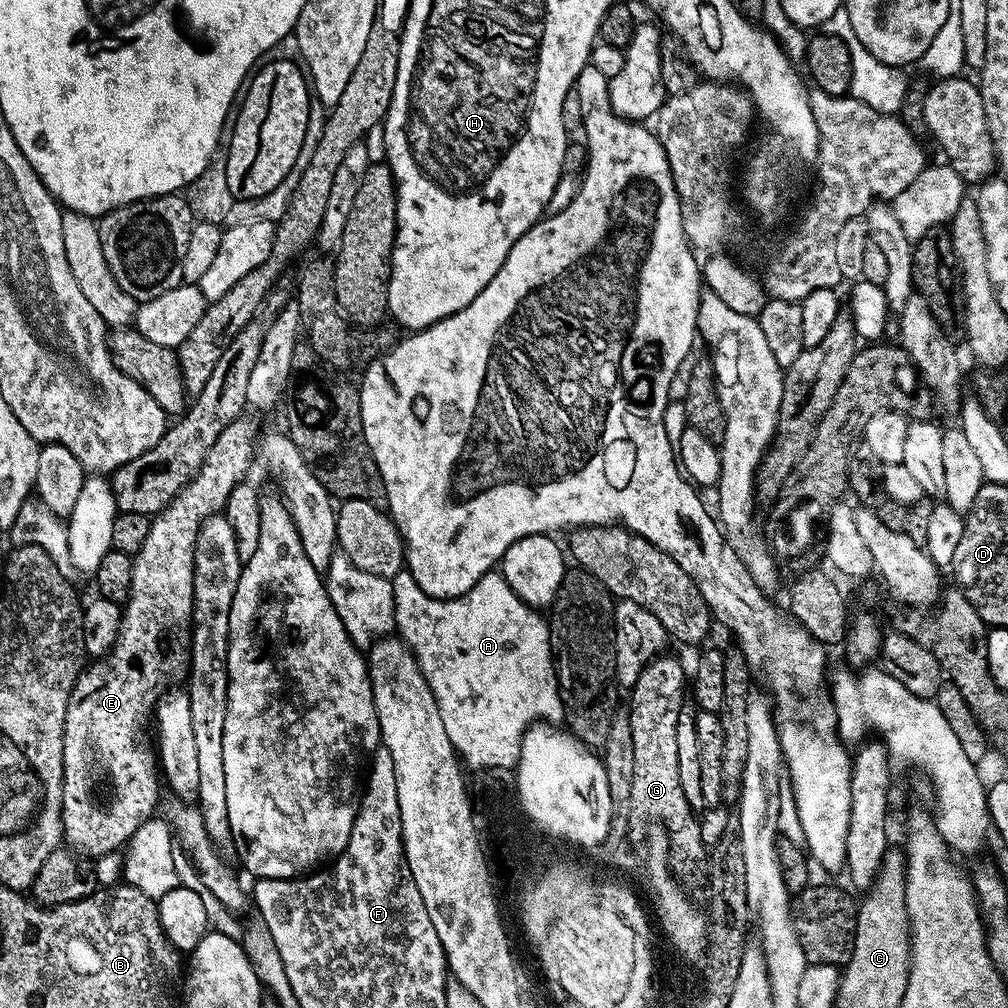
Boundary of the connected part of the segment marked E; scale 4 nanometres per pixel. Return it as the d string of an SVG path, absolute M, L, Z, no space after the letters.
M240 417L226 426L218 434L218 442L210 446L206 462L200 471L188 481L183 490L171 502L151 517L149 533L139 553L132 562L132 581L130 594L122 608L120 629L116 644L110 655L85 667L72 691L72 697L66 710L66 726L62 746L62 822L64 823L64 840L71 851L84 858L99 858L108 852L123 849L132 835L153 815L156 799L162 790L154 760L140 749L136 735L140 727L149 722L156 707L158 693L161 691L160 679L164 672L160 667L164 660L160 657L160 643L171 628L180 628L192 619L194 602L194 550L200 528L210 517L225 511L228 495L245 483L248 467L254 460L254 436L252 424L248 418Z

